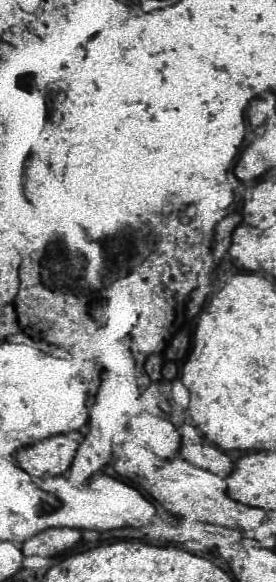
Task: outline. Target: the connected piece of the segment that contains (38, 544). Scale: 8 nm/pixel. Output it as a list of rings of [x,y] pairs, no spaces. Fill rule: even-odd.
[[[41,530],[21,544],[23,556],[51,556],[71,548],[81,538],[79,530]]]

